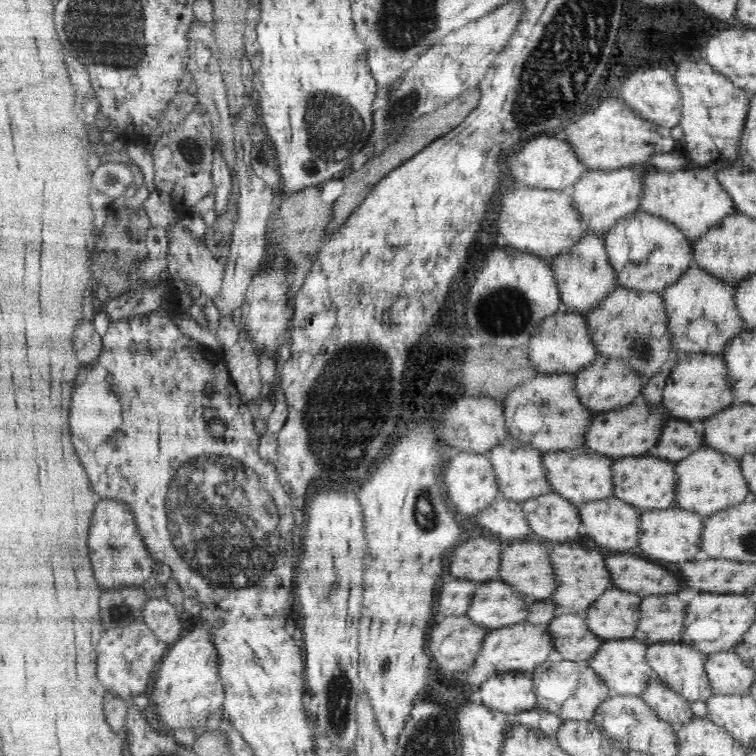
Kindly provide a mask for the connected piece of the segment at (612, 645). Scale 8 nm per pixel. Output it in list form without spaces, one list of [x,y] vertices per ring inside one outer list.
[[[636,638],[600,641],[601,645],[598,647],[597,653],[586,661],[587,665],[598,674],[612,693],[640,697],[641,692],[654,676],[654,672],[646,660],[647,645]]]

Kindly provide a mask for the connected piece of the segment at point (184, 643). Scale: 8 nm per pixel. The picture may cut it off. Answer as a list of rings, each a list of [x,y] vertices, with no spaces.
[[[211,626],[195,627],[173,644],[159,662],[160,670],[152,684],[150,704],[154,705],[158,728],[173,733],[176,728],[196,728],[223,705],[225,690],[219,679],[219,656],[211,641]]]

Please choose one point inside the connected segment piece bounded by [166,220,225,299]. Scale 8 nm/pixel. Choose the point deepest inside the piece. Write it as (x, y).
(189, 259)

